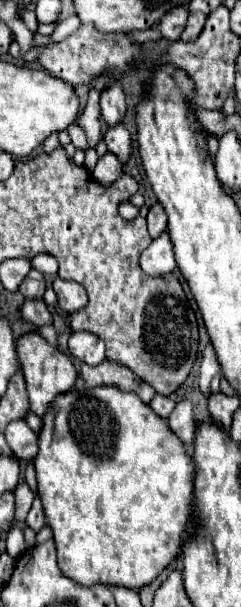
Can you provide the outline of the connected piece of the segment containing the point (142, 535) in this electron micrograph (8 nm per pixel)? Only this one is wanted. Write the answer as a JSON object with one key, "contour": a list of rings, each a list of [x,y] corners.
{"contour":[[[98,386],[98,388],[88,390],[88,392],[84,392],[84,394],[80,394],[80,392],[76,392],[76,394],[74,394],[74,392],[66,392],[66,394],[62,394],[62,396],[56,398],[56,402],[50,406],[50,410],[46,412],[46,416],[42,418],[42,422],[44,422],[44,424],[42,424],[42,430],[40,430],[40,434],[38,434],[38,438],[40,438],[40,452],[38,452],[36,460],[34,460],[36,476],[38,476],[38,496],[42,498],[42,504],[44,504],[46,522],[50,524],[50,528],[52,528],[52,532],[54,532],[54,542],[56,542],[56,550],[58,550],[58,566],[60,566],[60,570],[64,572],[64,576],[76,580],[76,582],[82,584],[82,586],[106,584],[106,586],[124,586],[124,588],[132,588],[132,590],[140,590],[142,586],[148,586],[150,582],[154,582],[154,580],[158,578],[158,574],[160,574],[164,568],[168,568],[170,562],[180,554],[180,550],[182,550],[182,546],[184,546],[184,540],[190,536],[192,524],[194,524],[194,460],[186,454],[186,448],[184,448],[182,440],[168,428],[168,422],[166,422],[164,418],[156,416],[156,412],[152,412],[152,408],[150,408],[148,404],[144,404],[134,392],[122,392],[122,390],[114,388],[114,386],[112,386],[112,388],[110,388],[110,386]]]}

